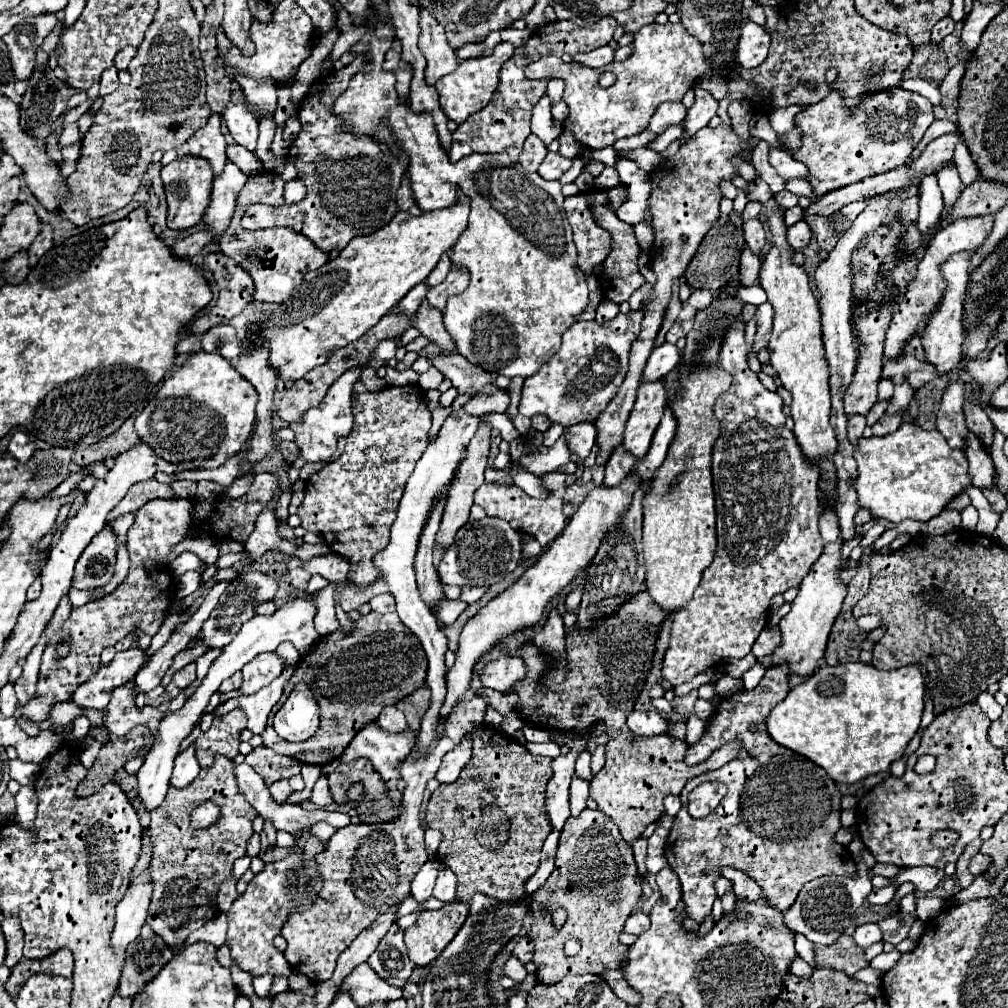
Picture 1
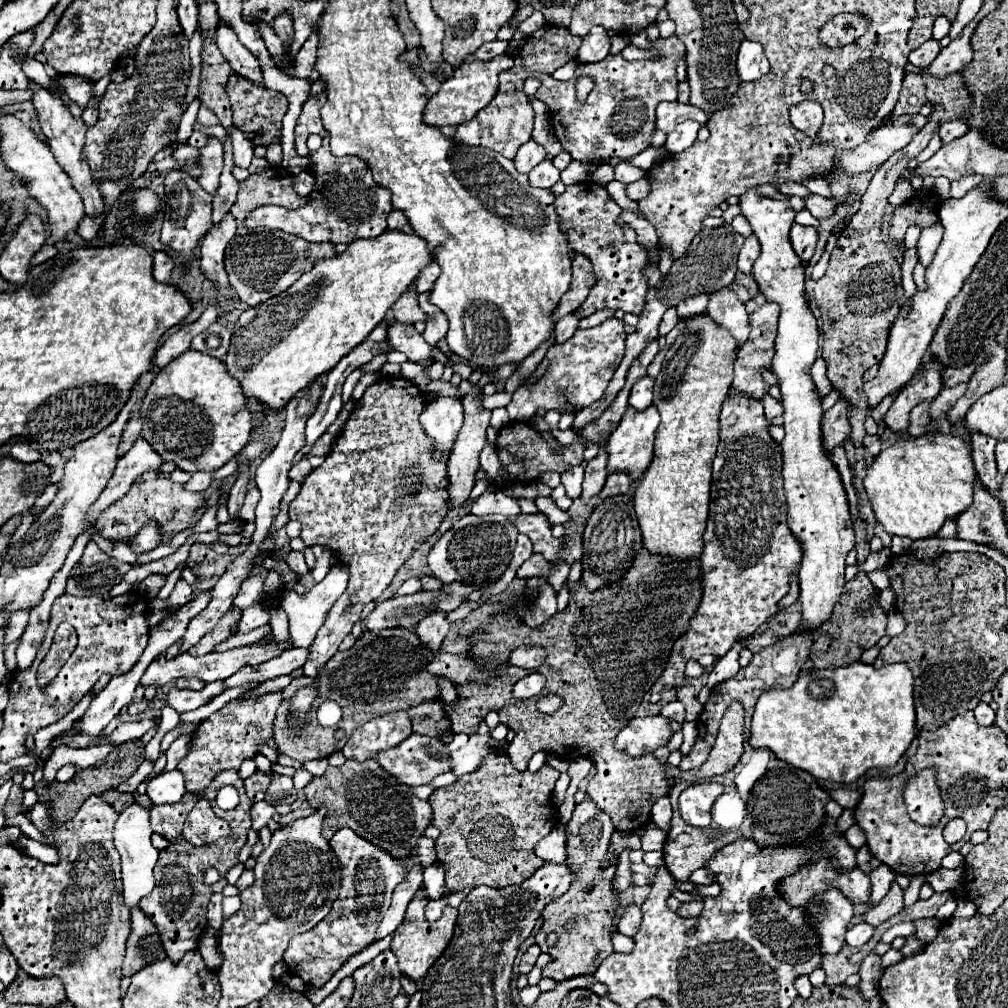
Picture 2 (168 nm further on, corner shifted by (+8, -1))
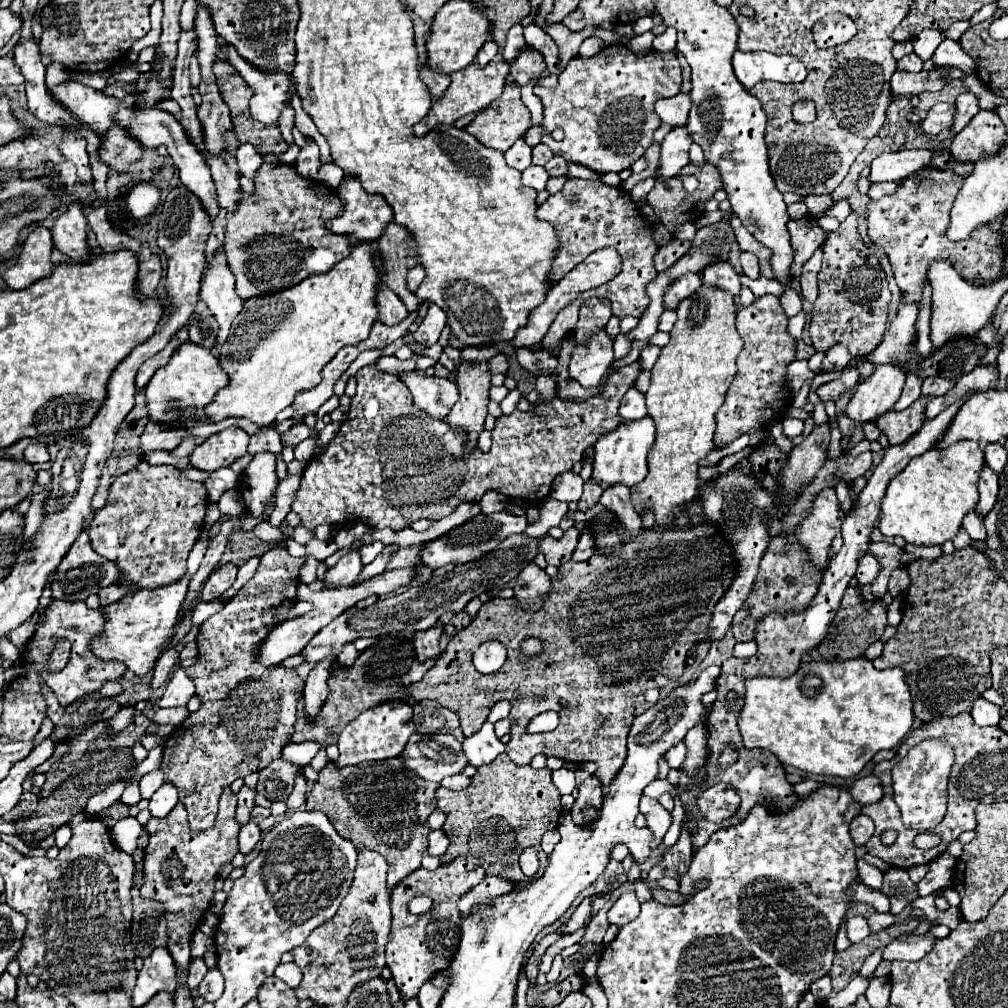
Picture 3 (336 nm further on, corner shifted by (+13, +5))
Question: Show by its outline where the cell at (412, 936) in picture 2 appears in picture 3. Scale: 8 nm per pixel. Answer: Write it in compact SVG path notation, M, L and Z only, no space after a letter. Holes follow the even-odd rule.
M455 857L451 863L447 865L441 865L439 869L435 871L427 871L423 867L419 867L415 873L411 873L409 877L405 877L399 885L395 885L395 889L391 891L391 911L393 911L393 927L391 927L391 935L389 935L389 943L387 943L387 949L385 949L385 961L387 961L387 967L391 969L393 973L393 979L395 979L395 985L401 993L401 999L407 1001L407 999L413 999L417 997L421 985L425 981L429 981L435 973L443 971L449 967L451 963L451 957L455 957L455 949L459 949L459 941L461 941L461 913L459 913L459 907L457 903L453 903L455 899L455 889L447 887L447 883L459 883L459 897L467 891L471 891L479 881L483 881L485 877L485 871L467 861L465 857ZM417 895L429 895L433 899L433 907L425 913L425 915L411 915L409 909L407 909L407 903L417 897Z

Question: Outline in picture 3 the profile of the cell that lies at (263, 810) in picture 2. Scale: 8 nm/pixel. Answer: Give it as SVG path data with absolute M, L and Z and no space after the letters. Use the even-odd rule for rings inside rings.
M249 821L247 825L243 825L239 831L239 853L249 855L255 849L259 837L261 837L261 829L255 821Z

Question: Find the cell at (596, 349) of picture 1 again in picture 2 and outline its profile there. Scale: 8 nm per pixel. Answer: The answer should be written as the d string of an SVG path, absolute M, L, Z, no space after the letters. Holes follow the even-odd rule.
M612 317L592 329L576 329L576 333L564 343L554 343L534 373L522 387L516 389L512 401L506 405L510 419L522 423L530 421L538 409L558 409L560 413L576 415L584 407L598 401L624 357L624 325L624 321Z

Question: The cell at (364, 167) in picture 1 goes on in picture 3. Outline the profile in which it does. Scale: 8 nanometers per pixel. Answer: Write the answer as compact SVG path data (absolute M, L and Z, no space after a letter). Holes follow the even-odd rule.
M345 177L337 189L343 201L343 215L327 221L327 229L355 237L357 241L377 241L383 229L393 221L393 209L381 195L363 191L355 177Z

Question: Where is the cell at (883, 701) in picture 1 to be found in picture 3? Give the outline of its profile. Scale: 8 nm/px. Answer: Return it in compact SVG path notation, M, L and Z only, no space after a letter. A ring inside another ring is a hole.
M865 657L849 661L811 661L803 663L791 677L751 677L745 681L745 703L737 717L739 733L747 749L767 749L783 765L795 769L833 775L853 777L857 775L877 751L895 749L907 737L913 725L913 703L909 687L903 681L903 669L875 669Z

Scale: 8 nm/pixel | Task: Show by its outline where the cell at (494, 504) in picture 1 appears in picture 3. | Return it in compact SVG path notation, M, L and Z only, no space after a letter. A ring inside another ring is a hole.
M571 527L569 531L565 531L563 539L551 539L551 537L543 537L539 541L539 551L545 555L549 565L561 567L565 561L571 559L575 547L579 541L579 531L576 527Z

